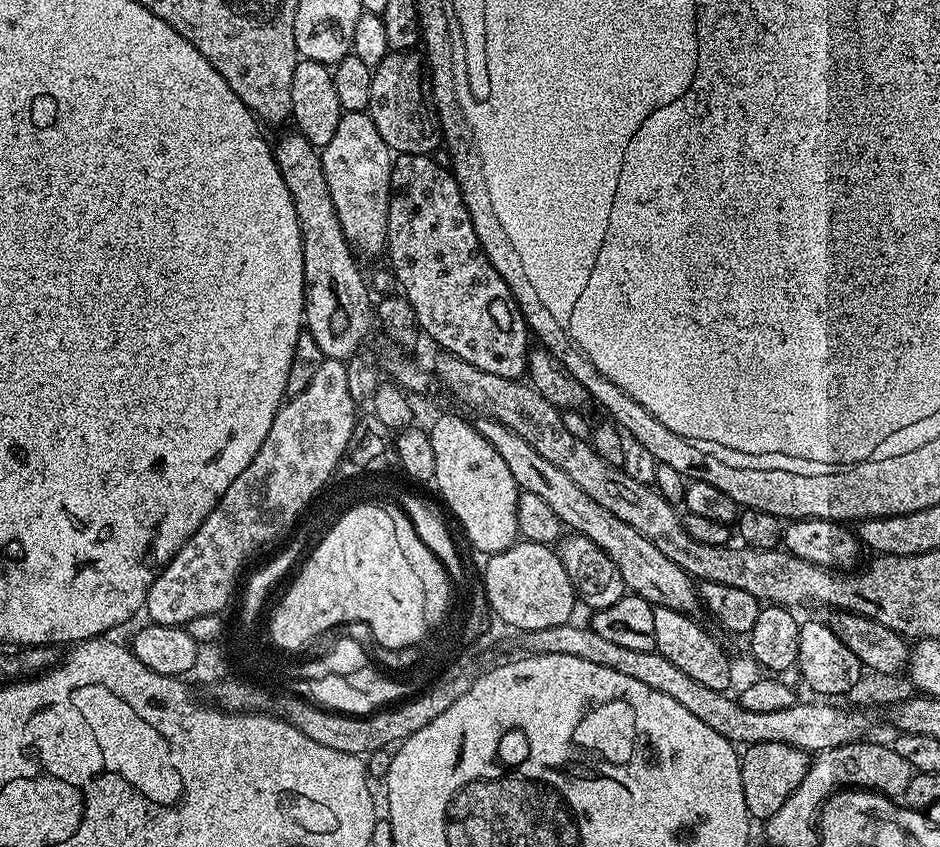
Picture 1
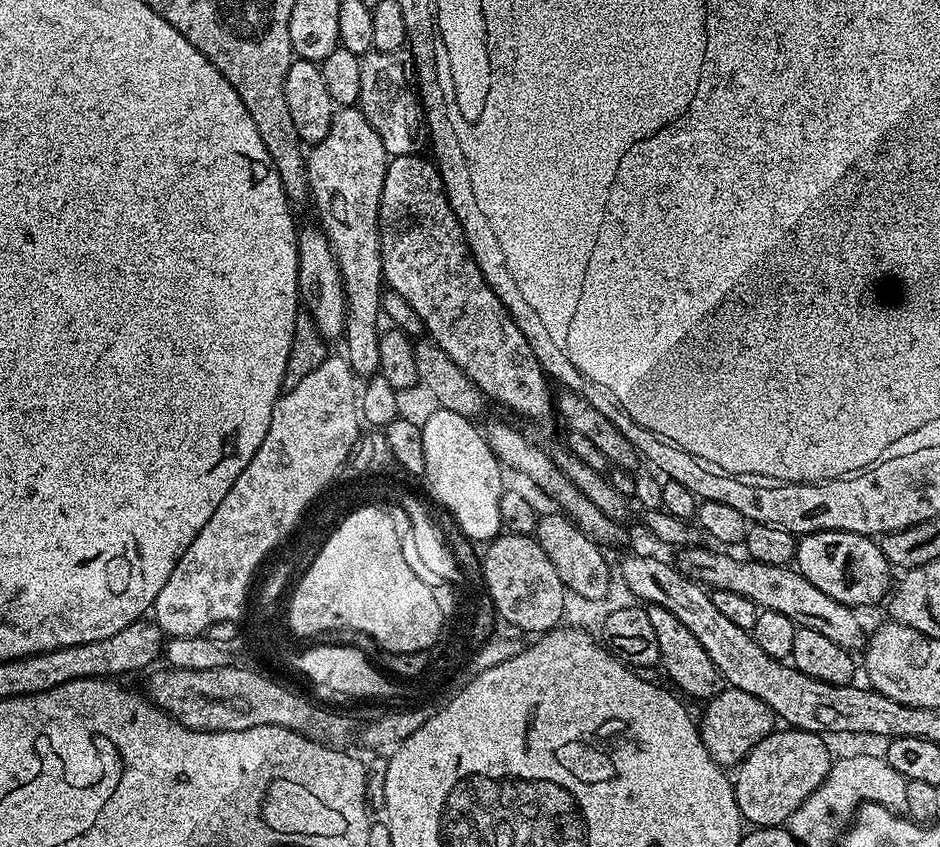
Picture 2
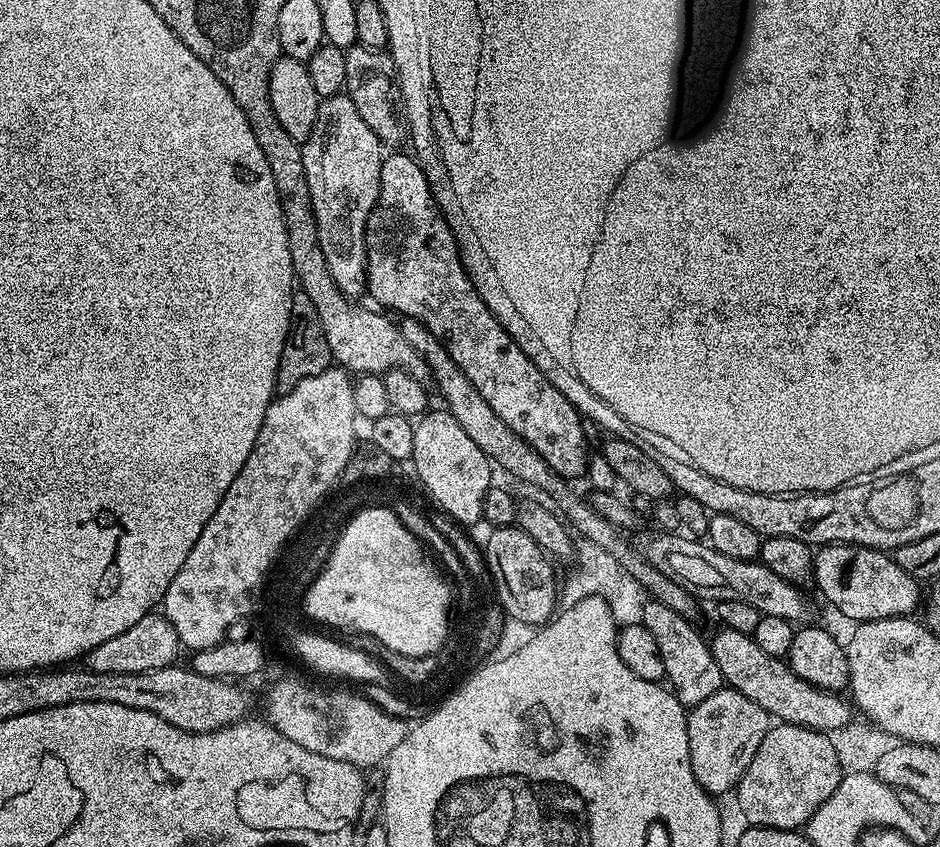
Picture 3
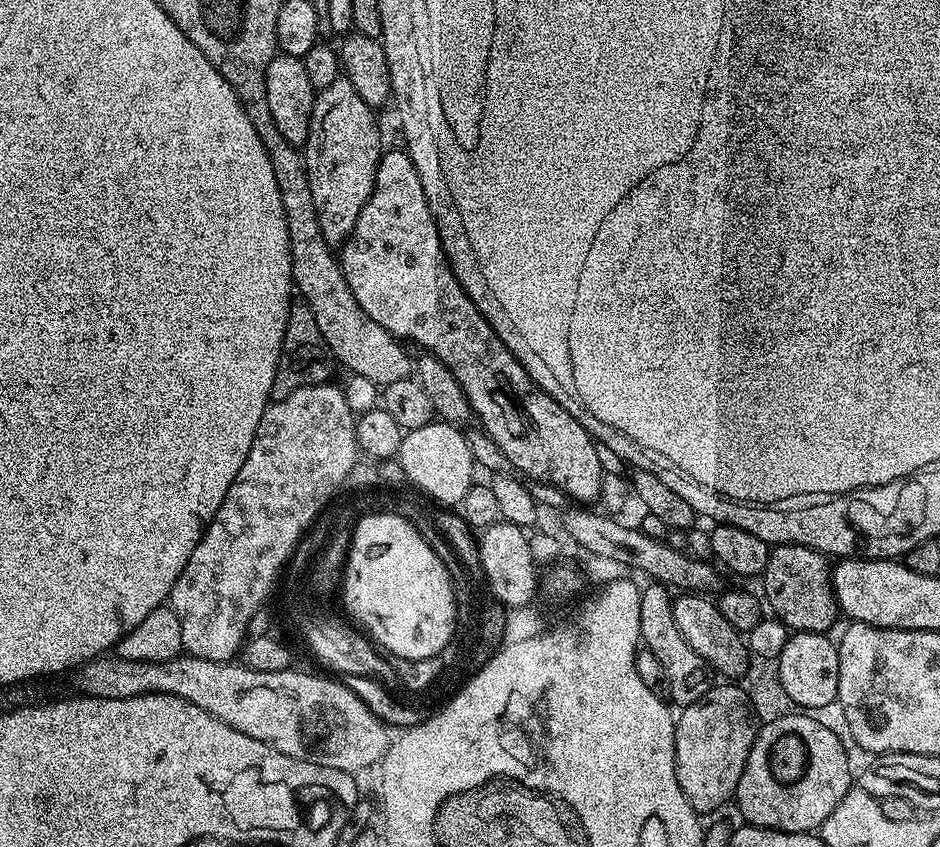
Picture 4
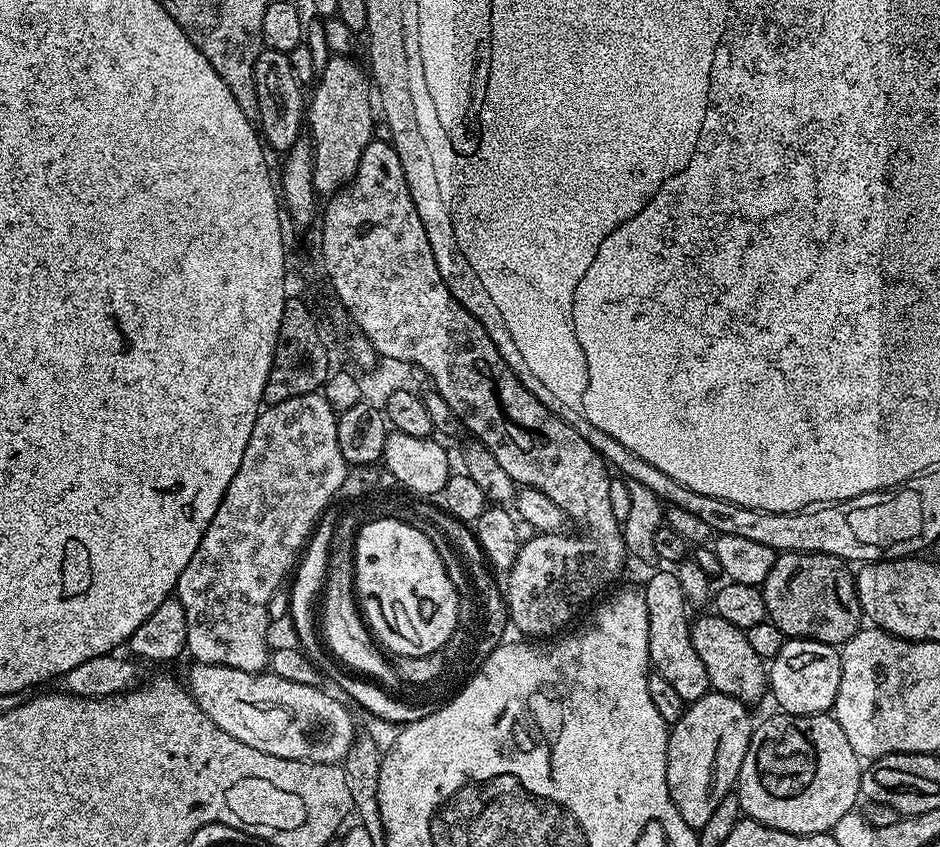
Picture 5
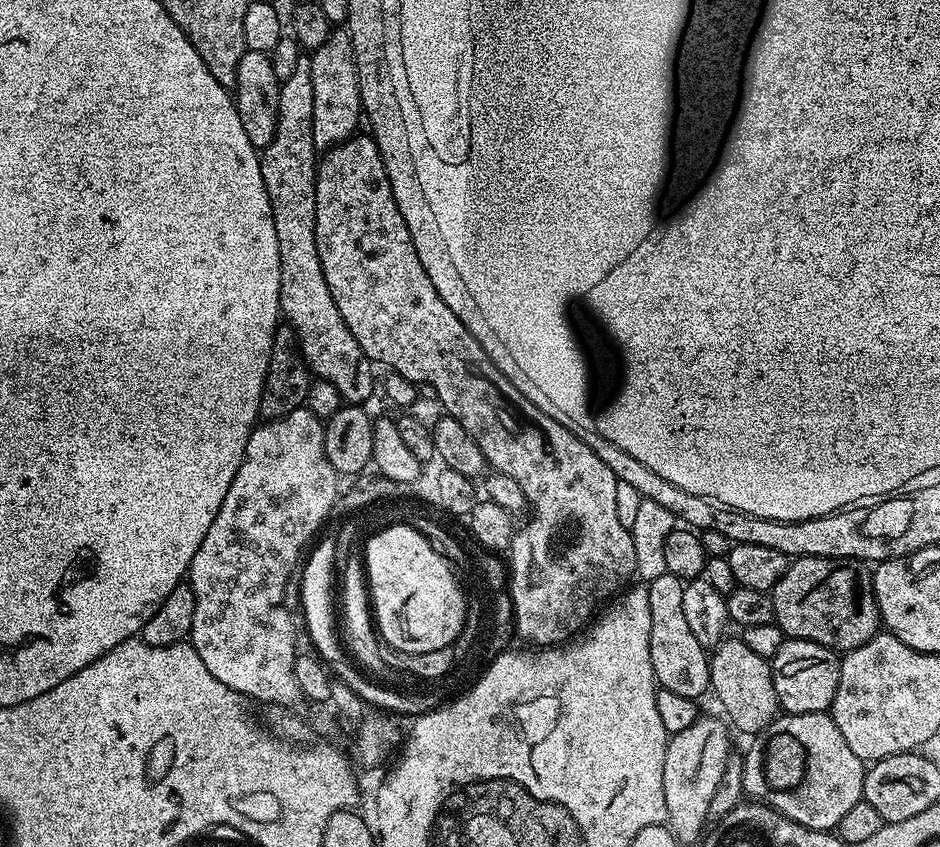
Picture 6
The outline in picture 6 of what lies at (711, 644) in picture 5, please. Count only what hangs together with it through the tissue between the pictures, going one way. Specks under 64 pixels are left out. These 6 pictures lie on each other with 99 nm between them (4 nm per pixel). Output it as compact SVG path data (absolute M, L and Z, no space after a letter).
M724 638L721 640L716 647L711 649L708 669L712 675L710 685L711 695L716 695L717 702L724 707L725 714L723 713L723 715L726 717L727 723L731 725L735 731L737 728L740 732L759 734L776 719L778 715L778 705L776 702L774 682L772 681L771 663L766 658L758 658L758 654L754 654L754 650L750 650L746 647L743 639L736 638L736 640L729 640L729 638Z

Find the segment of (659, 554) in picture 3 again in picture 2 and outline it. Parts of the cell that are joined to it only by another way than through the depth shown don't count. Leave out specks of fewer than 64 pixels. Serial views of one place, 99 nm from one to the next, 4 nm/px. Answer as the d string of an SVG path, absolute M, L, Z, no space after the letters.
M708 546L699 548L681 548L675 553L674 563L682 574L689 576L691 580L697 580L709 590L721 588L731 590L733 594L742 594L742 598L750 598L765 612L777 612L786 614L790 622L794 622L797 628L809 628L818 630L830 642L838 642L847 652L856 654L865 647L866 631L860 625L860 620L853 609L848 608L842 602L834 602L814 582L810 582L795 567L783 564L764 564L761 560L749 560L736 556L727 556L727 551L716 550L711 552Z

